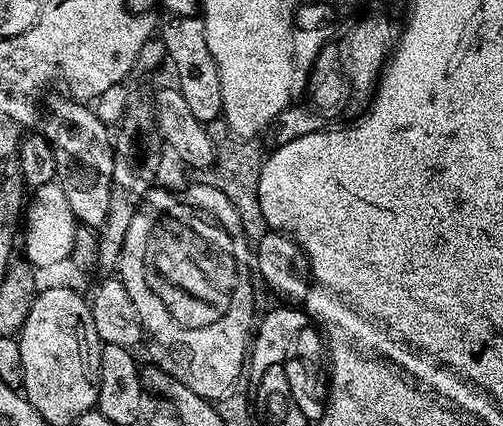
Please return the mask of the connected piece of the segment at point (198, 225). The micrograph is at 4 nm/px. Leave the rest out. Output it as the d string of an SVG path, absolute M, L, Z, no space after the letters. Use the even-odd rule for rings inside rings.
M207 184L183 191L172 208L170 196L164 206L154 206L154 202L146 200L139 206L142 207L142 216L136 210L134 220L130 220L120 253L118 277L126 292L130 292L130 300L138 310L146 346L148 342L148 354L152 357L149 359L171 378L186 384L186 388L215 404L237 389L236 381L239 378L241 381L246 370L246 355L254 330L253 271L250 269L250 247L244 235L244 220L240 211L230 204L230 200L226 200L226 196L222 196L222 192L218 192L218 188ZM146 214L152 220L142 220Z

